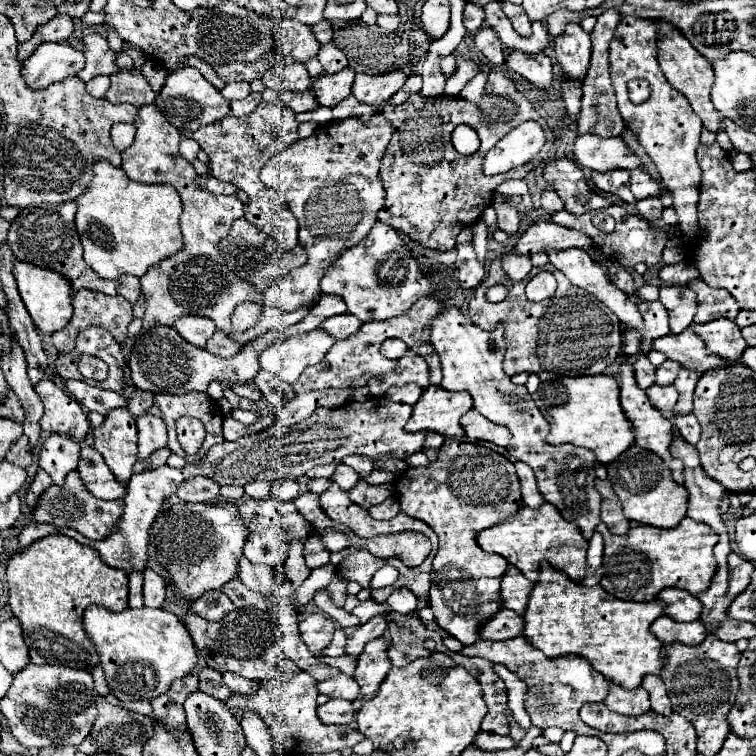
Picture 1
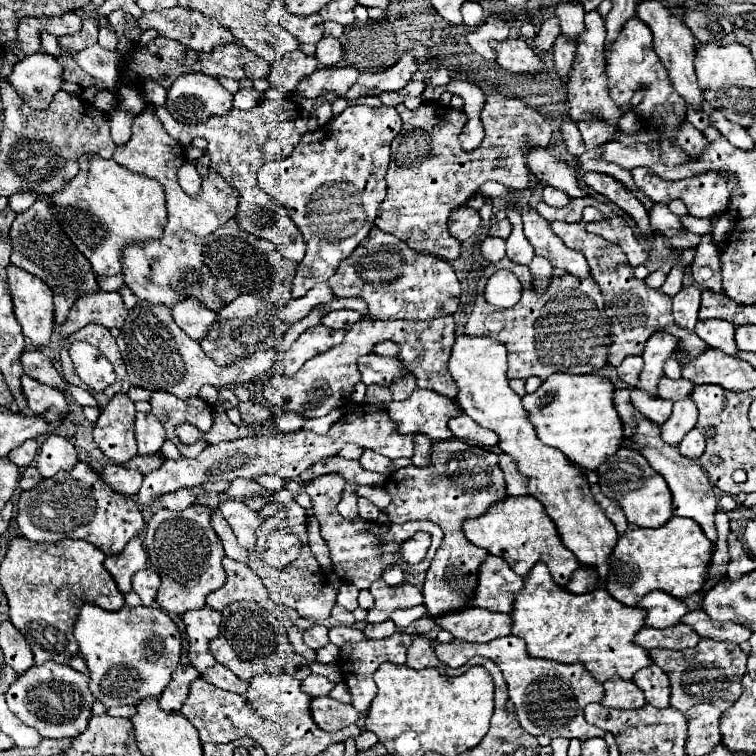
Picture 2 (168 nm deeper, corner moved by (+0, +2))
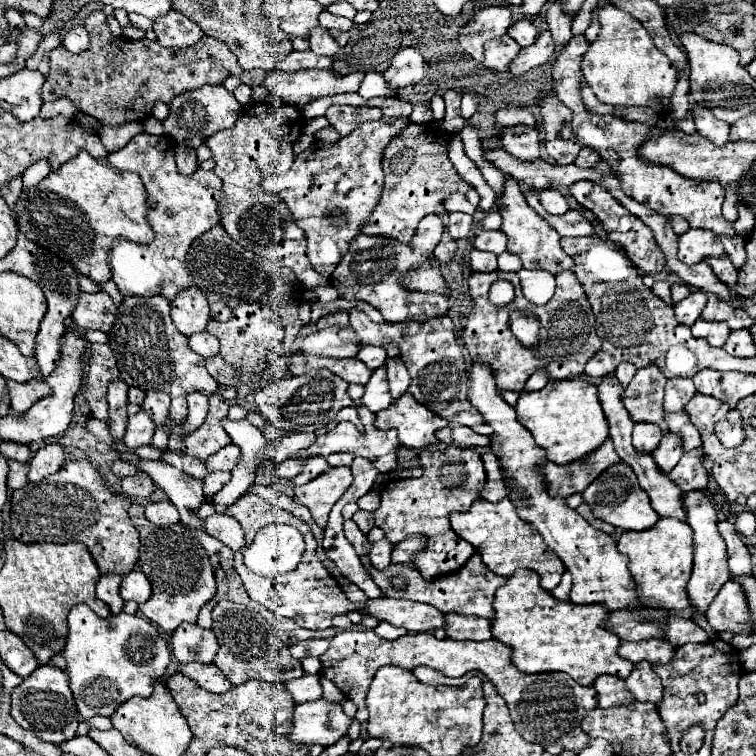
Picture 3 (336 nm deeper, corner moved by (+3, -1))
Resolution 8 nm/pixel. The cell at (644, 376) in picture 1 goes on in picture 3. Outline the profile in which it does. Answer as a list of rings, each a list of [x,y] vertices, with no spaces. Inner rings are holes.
[[[620,363],[616,367],[616,371],[614,371],[614,375],[618,377],[618,381],[620,381],[622,387],[626,387],[630,383],[630,379],[634,377],[634,373],[636,373],[636,367],[632,363]]]

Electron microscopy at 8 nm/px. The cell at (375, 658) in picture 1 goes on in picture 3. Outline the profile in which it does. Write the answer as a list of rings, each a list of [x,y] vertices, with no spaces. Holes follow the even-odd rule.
[[[344,629],[338,631],[332,639],[330,639],[330,649],[320,657],[322,661],[322,671],[330,681],[336,683],[336,687],[358,707],[356,719],[360,723],[364,723],[368,719],[368,709],[366,709],[366,691],[372,683],[374,673],[378,671],[378,667],[382,665],[400,665],[404,669],[414,669],[416,665],[428,665],[440,673],[444,673],[446,677],[462,677],[464,673],[468,673],[470,669],[480,669],[486,673],[488,679],[494,681],[496,691],[500,693],[500,697],[506,701],[514,727],[516,731],[528,741],[528,743],[538,743],[538,745],[560,745],[566,751],[574,751],[580,753],[588,741],[592,741],[590,735],[586,735],[580,727],[580,721],[584,717],[586,711],[598,707],[598,693],[594,687],[584,687],[580,683],[576,683],[572,677],[568,677],[566,673],[522,673],[516,669],[516,665],[512,663],[512,647],[504,645],[496,639],[488,639],[488,641],[454,641],[454,639],[436,639],[432,633],[408,633],[396,641],[386,641],[382,637],[378,637],[372,629]]]

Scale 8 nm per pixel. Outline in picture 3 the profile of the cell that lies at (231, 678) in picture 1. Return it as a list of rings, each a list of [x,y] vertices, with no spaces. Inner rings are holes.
[[[186,663],[178,667],[180,673],[184,673],[186,677],[194,679],[202,689],[210,691],[210,693],[228,693],[234,689],[234,685],[220,673],[220,669],[216,669],[216,665],[206,665],[206,663]]]

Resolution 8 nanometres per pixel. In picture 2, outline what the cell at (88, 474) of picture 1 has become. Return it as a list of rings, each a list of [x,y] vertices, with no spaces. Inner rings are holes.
[[[107,466],[107,468],[103,468],[101,478],[103,478],[103,482],[107,486],[111,486],[113,490],[117,490],[119,494],[125,494],[125,496],[135,496],[139,492],[141,482],[143,482],[141,474],[137,474],[135,470],[123,468],[123,466]]]

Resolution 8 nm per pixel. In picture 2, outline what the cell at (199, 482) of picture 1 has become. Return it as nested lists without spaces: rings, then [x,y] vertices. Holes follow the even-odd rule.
[[[181,488],[181,490],[175,490],[175,492],[169,492],[169,494],[163,494],[159,498],[159,504],[167,510],[183,510],[187,506],[191,506],[195,502],[195,494],[189,490],[189,488]]]

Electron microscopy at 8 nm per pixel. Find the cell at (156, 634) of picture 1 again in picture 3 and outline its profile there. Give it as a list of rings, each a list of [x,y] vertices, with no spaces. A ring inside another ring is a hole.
[[[76,605],[68,615],[64,657],[78,713],[90,719],[94,715],[112,715],[116,707],[134,695],[150,697],[154,683],[168,669],[170,649],[160,631],[146,617],[122,611],[102,619],[88,605]]]

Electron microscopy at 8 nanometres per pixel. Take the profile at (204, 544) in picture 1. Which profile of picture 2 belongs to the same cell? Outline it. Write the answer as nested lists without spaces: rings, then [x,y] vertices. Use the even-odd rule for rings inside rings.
[[[191,504],[181,512],[165,508],[155,510],[145,528],[143,546],[151,568],[161,576],[161,586],[155,602],[169,614],[185,614],[205,606],[207,594],[219,590],[225,584],[225,570],[221,566],[223,546],[211,524],[211,508]]]

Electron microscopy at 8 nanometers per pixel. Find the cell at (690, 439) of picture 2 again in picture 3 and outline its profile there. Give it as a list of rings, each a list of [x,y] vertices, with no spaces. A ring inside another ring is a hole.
[[[690,449],[682,455],[678,465],[670,471],[670,479],[684,489],[706,489],[708,473],[704,469],[704,459],[698,449]]]

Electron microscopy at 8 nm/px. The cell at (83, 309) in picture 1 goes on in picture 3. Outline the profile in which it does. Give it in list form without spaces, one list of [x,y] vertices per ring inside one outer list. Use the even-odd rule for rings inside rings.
[[[104,291],[82,293],[72,313],[74,323],[80,329],[102,329],[106,333],[110,331],[114,317],[116,317],[116,305],[112,297]]]

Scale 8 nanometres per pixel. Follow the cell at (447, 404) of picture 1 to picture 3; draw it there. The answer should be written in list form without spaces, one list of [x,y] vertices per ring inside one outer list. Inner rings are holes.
[[[404,393],[388,409],[376,415],[378,429],[396,429],[400,443],[412,449],[440,445],[440,441],[436,439],[436,431],[444,425],[448,425],[448,421],[418,403],[412,393]]]

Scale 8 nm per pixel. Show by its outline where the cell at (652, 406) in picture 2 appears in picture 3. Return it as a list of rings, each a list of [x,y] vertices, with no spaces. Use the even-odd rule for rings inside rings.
[[[636,423],[632,433],[632,443],[638,451],[652,453],[662,439],[662,429],[656,423]]]

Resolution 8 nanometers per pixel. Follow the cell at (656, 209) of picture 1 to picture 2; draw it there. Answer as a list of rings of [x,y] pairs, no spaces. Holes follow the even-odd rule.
[[[655,204],[655,208],[649,210],[649,220],[651,220],[653,230],[659,230],[667,238],[675,236],[683,228],[681,218],[675,216],[675,214],[671,214],[665,204]]]

